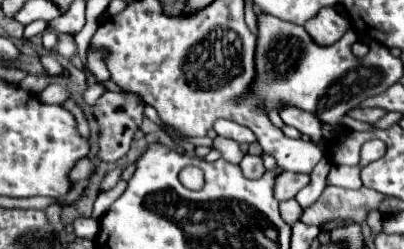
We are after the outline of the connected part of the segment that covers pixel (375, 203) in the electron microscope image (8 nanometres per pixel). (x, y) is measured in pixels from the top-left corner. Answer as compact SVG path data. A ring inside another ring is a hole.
M326 185L320 199L312 207L304 209L300 221L308 225L316 225L316 227L320 227L326 221L338 219L338 217L362 223L366 221L372 209L378 211L384 199L386 195L380 195L378 191L372 191L368 187L344 189L344 187Z

